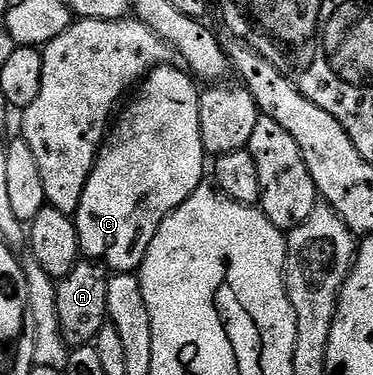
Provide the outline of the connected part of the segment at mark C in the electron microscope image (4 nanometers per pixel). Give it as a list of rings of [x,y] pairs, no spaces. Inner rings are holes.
[[[166,63],[158,65],[156,69],[150,69],[140,82],[139,88],[132,94],[132,97],[134,96],[133,102],[126,107],[125,114],[121,118],[119,118],[120,116],[116,118],[115,124],[111,129],[111,141],[113,137],[113,145],[106,144],[101,152],[98,153],[97,164],[94,165],[91,175],[87,179],[87,187],[83,187],[83,199],[79,203],[75,214],[77,234],[79,235],[79,243],[81,244],[80,252],[86,258],[98,263],[104,263],[110,270],[119,273],[133,273],[134,271],[140,270],[143,259],[147,255],[147,247],[151,243],[151,239],[155,239],[155,231],[159,231],[163,219],[167,219],[170,213],[174,213],[203,184],[207,177],[207,161],[205,165],[207,154],[203,147],[201,132],[199,131],[199,103],[201,102],[199,85],[184,68],[178,67],[178,69],[172,69],[171,66],[172,64]]]

